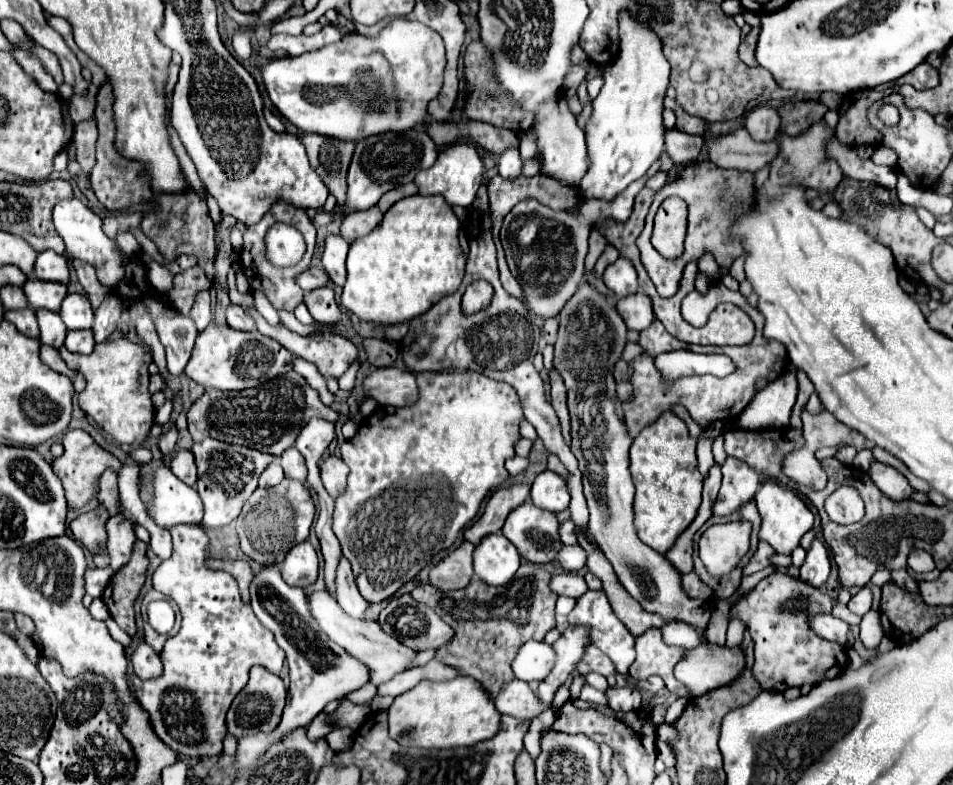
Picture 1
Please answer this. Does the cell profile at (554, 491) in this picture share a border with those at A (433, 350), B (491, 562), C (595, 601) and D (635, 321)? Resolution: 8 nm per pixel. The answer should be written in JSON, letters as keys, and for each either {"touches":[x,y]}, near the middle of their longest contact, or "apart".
{"A":{"touches":[569,492]},"B":"apart","C":"apart","D":"apart"}

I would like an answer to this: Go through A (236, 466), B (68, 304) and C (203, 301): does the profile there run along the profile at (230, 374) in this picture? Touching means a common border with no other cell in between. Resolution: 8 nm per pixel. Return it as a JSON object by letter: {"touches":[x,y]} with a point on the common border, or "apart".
{"A":"apart","B":"apart","C":{"touches":[207,325]}}

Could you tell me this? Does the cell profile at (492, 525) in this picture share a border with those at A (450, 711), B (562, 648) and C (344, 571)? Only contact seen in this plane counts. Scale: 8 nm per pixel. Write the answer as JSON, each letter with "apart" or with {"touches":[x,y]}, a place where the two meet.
{"A":"apart","B":"apart","C":"apart"}

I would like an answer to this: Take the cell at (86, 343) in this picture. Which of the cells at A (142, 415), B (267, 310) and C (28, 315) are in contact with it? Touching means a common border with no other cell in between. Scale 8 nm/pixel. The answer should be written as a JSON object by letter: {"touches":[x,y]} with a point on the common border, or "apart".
{"A":{"touches":[79,353]},"B":"apart","C":"apart"}

